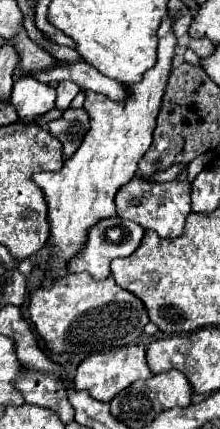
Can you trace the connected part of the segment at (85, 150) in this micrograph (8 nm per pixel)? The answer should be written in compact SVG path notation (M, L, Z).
M165 19L159 27L159 49L157 63L143 75L143 79L129 89L129 99L115 103L101 93L85 91L85 109L91 119L91 129L83 139L81 147L75 151L71 159L65 161L63 169L57 173L35 173L33 181L45 193L45 201L49 207L49 245L53 247L51 257L47 261L47 273L55 279L67 271L67 263L75 259L83 251L87 243L87 235L95 223L115 217L115 195L117 191L129 183L137 173L137 163L145 155L147 147L151 147L151 137L155 129L155 117L159 111L161 95L165 91L165 83L171 71L173 51L175 51L175 35L171 29L171 19Z

